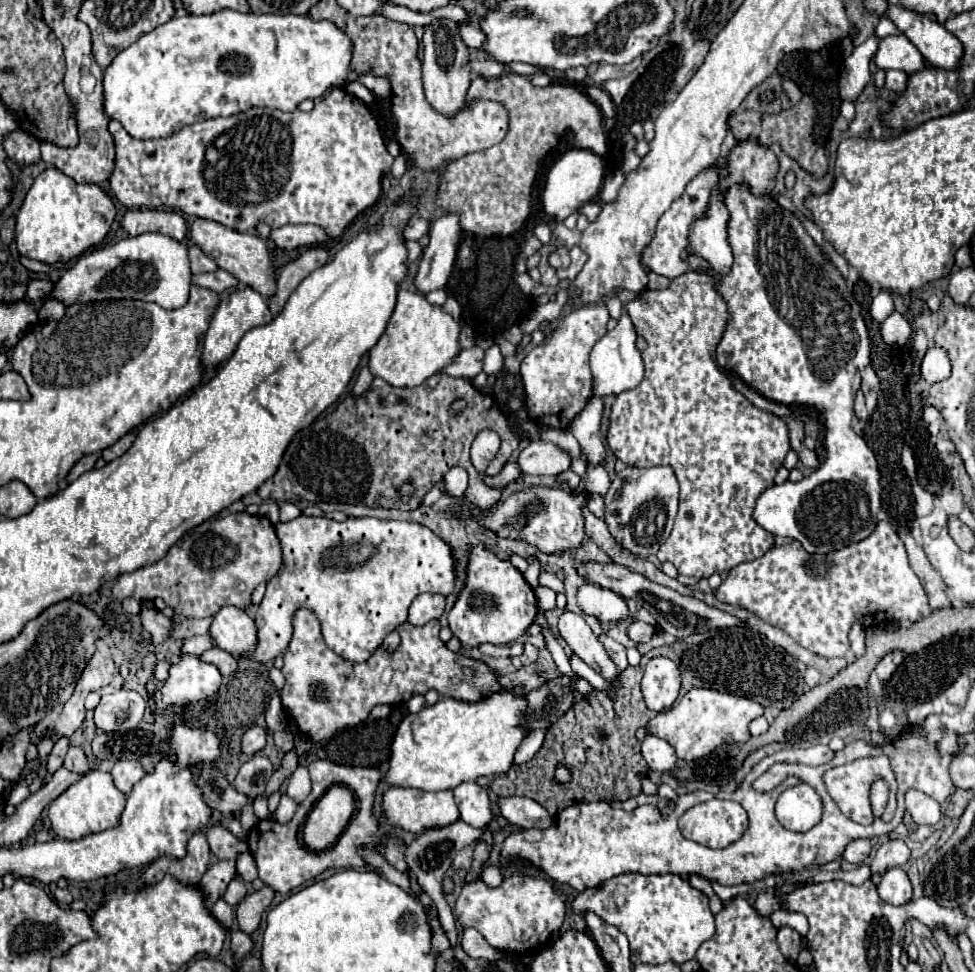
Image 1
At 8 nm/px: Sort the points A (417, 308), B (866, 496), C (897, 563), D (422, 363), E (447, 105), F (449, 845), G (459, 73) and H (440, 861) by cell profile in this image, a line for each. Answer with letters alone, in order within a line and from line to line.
A D
B
C
E G
F H

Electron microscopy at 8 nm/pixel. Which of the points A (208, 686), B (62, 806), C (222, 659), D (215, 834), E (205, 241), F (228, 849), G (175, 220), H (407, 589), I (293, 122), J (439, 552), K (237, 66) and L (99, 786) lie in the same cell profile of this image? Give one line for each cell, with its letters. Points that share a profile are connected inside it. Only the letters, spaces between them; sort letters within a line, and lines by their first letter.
A
B L
C
D F
E
G
H J
I
K

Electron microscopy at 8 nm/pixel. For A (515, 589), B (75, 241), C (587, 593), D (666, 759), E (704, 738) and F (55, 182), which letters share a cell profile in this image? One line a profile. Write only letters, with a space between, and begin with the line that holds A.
A
B F
C
D
E

